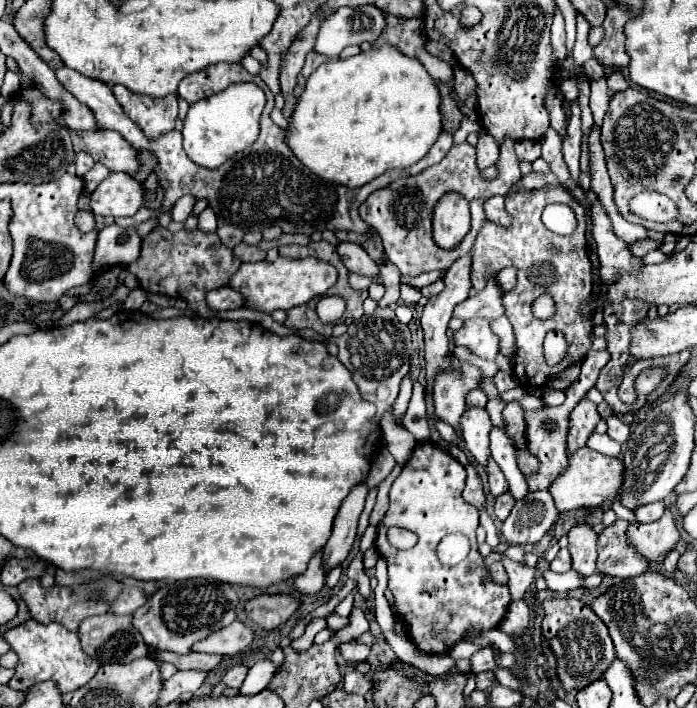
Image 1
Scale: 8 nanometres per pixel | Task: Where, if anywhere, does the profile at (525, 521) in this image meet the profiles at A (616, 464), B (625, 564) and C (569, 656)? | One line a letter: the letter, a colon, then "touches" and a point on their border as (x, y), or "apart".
A: touches (554, 500)
B: apart
C: apart

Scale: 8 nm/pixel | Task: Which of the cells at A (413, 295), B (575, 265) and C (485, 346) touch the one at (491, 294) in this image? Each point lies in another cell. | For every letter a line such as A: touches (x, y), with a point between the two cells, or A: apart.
A: apart
B: touches (484, 274)
C: touches (479, 316)

